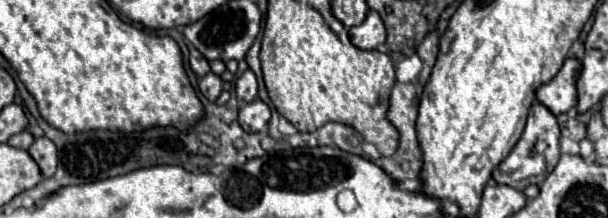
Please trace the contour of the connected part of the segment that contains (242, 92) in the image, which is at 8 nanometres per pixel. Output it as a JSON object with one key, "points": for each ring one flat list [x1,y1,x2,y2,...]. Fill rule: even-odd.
{"points":[[247,69,247,71,237,79,237,83,235,83,235,93,237,93,237,99,239,99,239,101,245,101,245,103,249,103,249,101,253,101,253,99,257,97,257,79,255,79,253,71]]}

